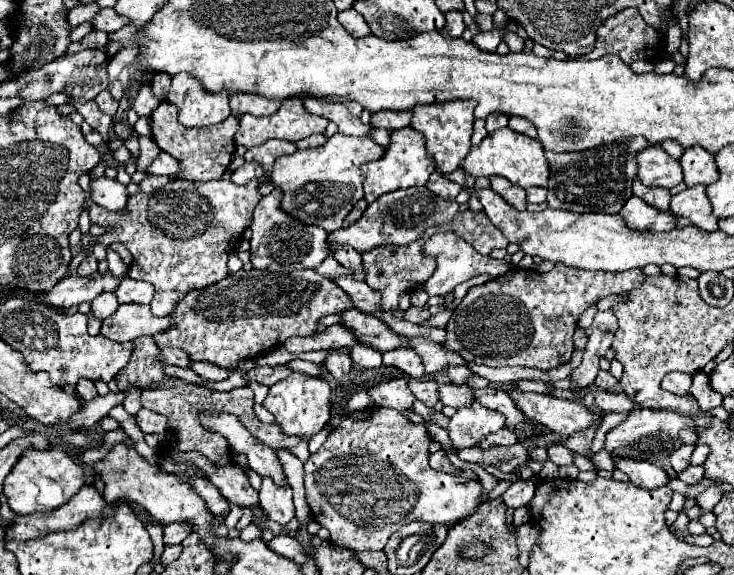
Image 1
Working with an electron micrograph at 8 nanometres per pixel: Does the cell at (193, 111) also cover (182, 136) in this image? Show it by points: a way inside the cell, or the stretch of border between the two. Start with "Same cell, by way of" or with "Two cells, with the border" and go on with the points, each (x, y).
Two cells, with the border (166, 100), (175, 105), (178, 121), (184, 127), (202, 128), (214, 126), (225, 121), (231, 114)

